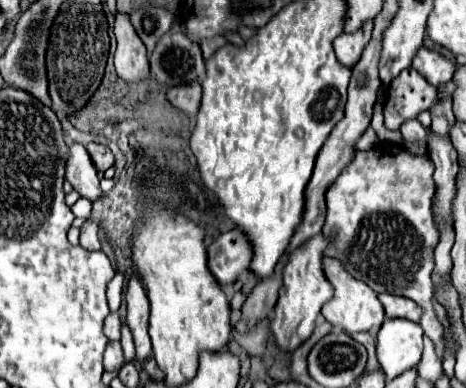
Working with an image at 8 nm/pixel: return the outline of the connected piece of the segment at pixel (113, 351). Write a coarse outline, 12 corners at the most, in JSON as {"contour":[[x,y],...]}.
{"contour":[[110,342],[104,352],[104,370],[120,370],[126,360],[120,342]]}

